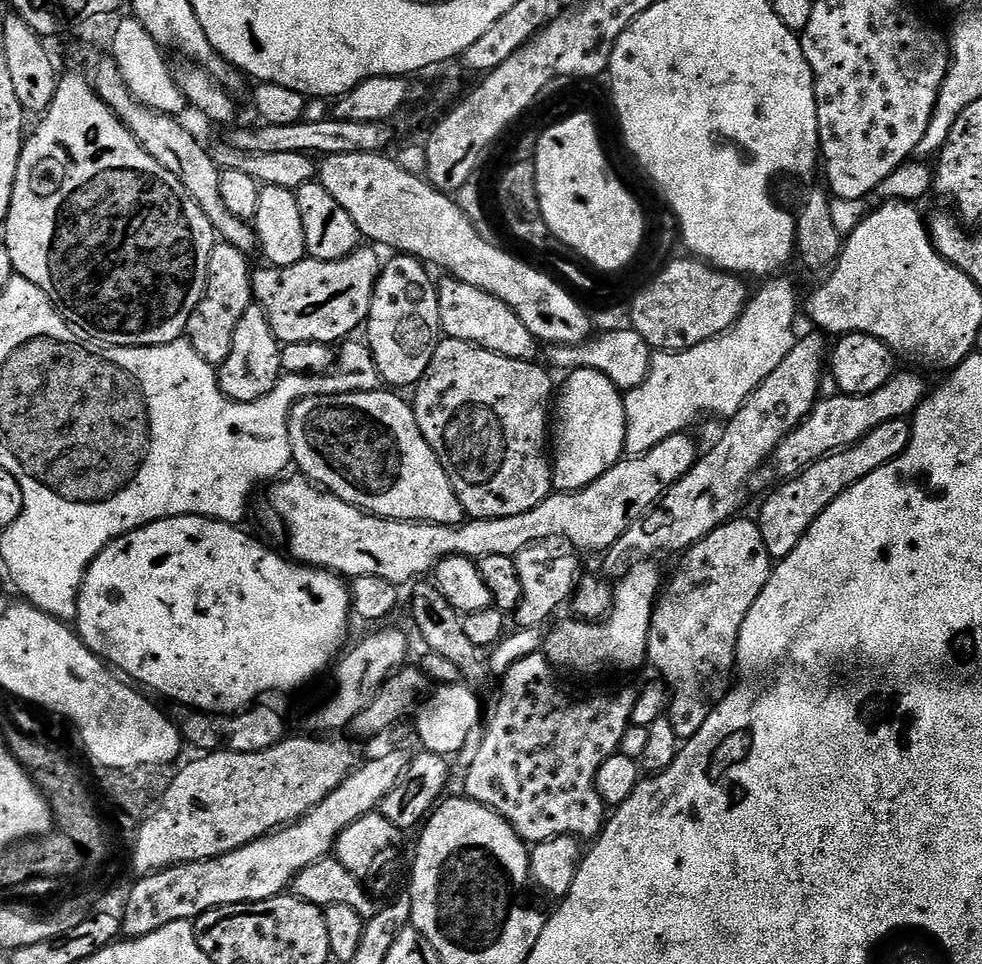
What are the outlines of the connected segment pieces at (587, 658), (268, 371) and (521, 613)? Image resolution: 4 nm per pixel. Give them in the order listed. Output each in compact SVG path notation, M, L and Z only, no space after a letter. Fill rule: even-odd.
M655 563L635 564L626 575L619 577L612 588L612 610L602 622L589 622L579 618L551 625L552 633L542 640L542 652L549 665L577 668L580 672L596 672L599 668L632 668L648 654L648 635L652 625L652 612L662 591L660 572Z
M257 303L251 304L238 318L238 326L234 326L234 342L230 346L230 354L218 365L216 381L220 384L222 394L229 400L237 400L243 404L252 404L258 398L270 394L282 375L280 364L281 343L270 330L270 322Z
M544 542L531 544L529 548L523 548L514 558L518 582L522 582L522 598L514 613L516 628L540 628L544 623L547 625L553 619L551 616L563 604L565 607L569 603L570 595L575 591L578 577L582 572L579 562L575 560L577 557L563 556L552 548L555 547Z

